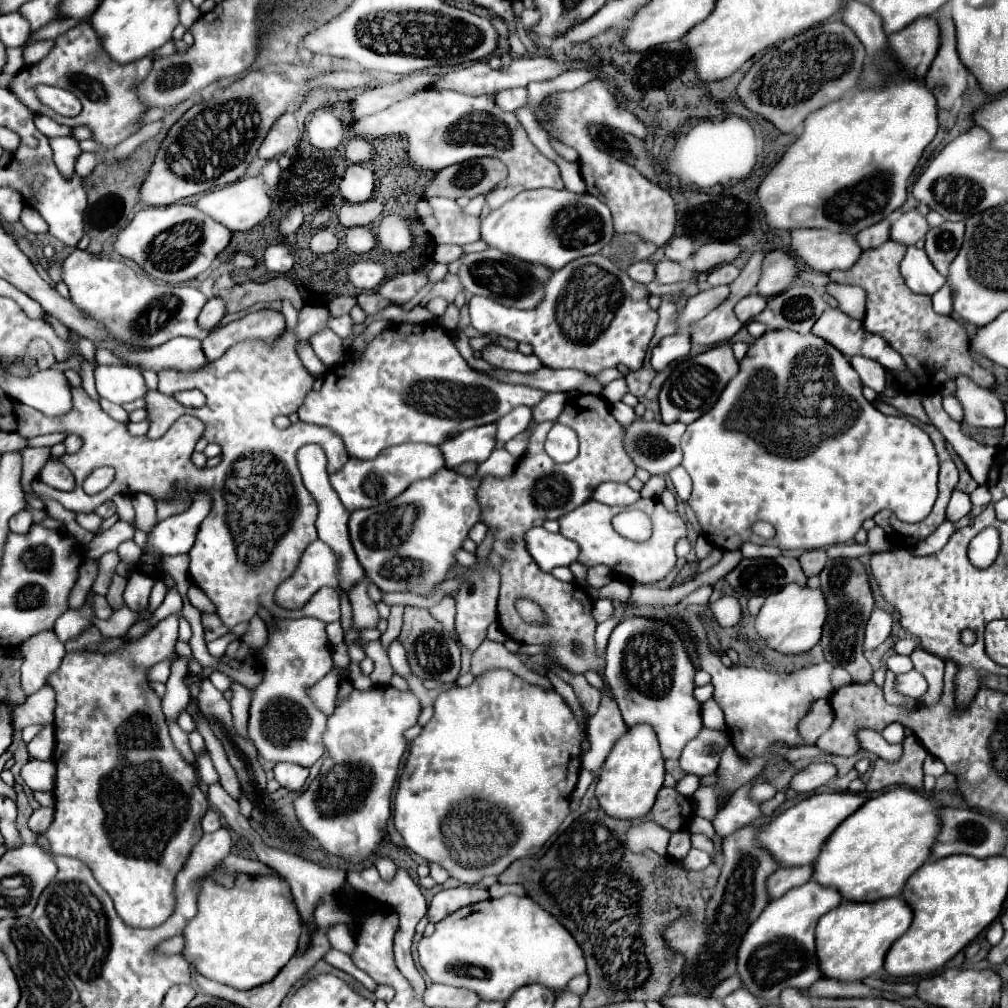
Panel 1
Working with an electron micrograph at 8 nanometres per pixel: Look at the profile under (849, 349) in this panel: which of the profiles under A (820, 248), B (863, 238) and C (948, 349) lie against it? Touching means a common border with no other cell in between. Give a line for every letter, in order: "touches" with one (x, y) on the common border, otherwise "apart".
A: apart
B: apart
C: touches (888, 344)

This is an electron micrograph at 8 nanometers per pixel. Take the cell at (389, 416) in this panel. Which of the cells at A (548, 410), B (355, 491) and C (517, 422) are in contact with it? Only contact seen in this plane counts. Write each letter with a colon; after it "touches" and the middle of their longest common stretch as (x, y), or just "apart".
A: touches (540, 401)
B: touches (391, 446)
C: touches (513, 409)

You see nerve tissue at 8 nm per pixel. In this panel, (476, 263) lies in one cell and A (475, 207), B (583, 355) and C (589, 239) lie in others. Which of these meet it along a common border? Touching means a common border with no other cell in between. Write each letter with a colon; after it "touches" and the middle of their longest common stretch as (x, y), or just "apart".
A: apart
B: touches (513, 306)
C: touches (521, 259)

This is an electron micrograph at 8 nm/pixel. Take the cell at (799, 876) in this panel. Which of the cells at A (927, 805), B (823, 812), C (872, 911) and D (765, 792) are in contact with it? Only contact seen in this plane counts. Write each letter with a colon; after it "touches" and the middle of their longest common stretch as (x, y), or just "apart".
A: touches (812, 871)
B: touches (797, 865)
C: apart
D: apart

